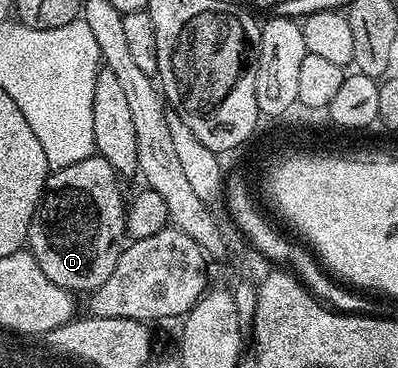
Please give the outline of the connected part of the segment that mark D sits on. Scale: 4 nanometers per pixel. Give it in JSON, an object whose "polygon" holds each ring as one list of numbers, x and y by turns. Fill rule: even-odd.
{"polygon":[[98,154,48,175,47,187,31,219,27,244,37,266,57,286,86,294,113,274,127,231,127,208,119,183,119,173]]}

